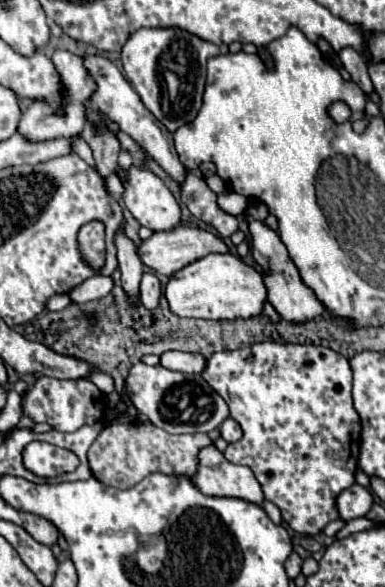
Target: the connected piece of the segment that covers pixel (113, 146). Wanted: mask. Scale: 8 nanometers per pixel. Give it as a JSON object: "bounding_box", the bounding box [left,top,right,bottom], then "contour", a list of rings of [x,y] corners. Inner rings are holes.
{"bounding_box":[83,125,121,185],"contour":[[[85,125],[83,137],[93,151],[95,169],[99,171],[103,185],[105,185],[105,179],[111,173],[115,173],[115,169],[117,169],[117,157],[119,157],[119,151],[121,151],[119,141],[115,141],[115,137],[107,137],[107,133],[95,133],[93,125]]]}

